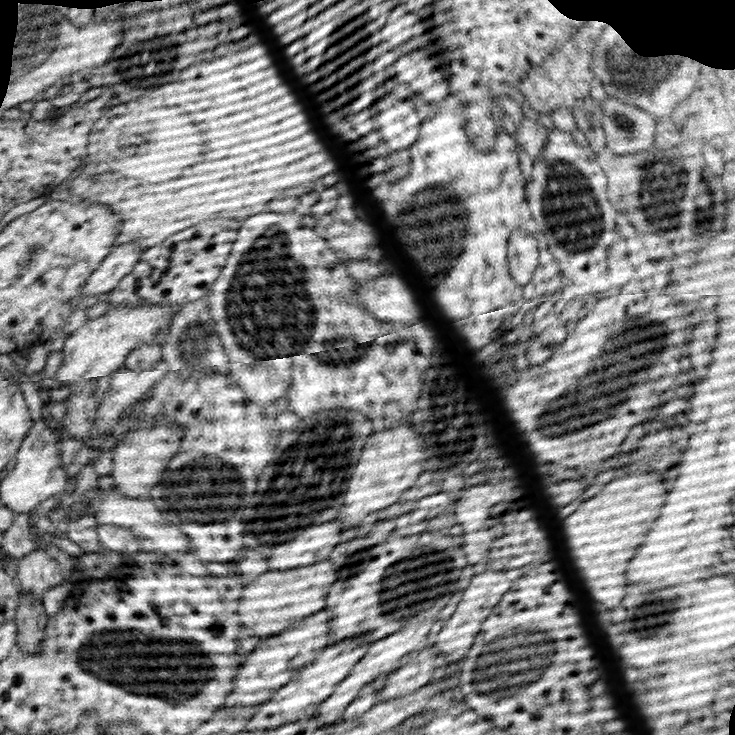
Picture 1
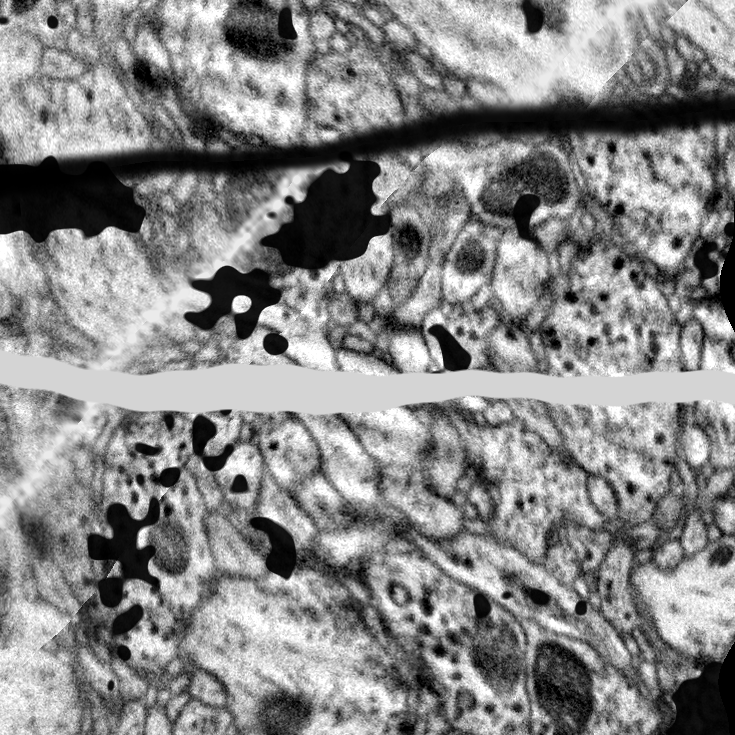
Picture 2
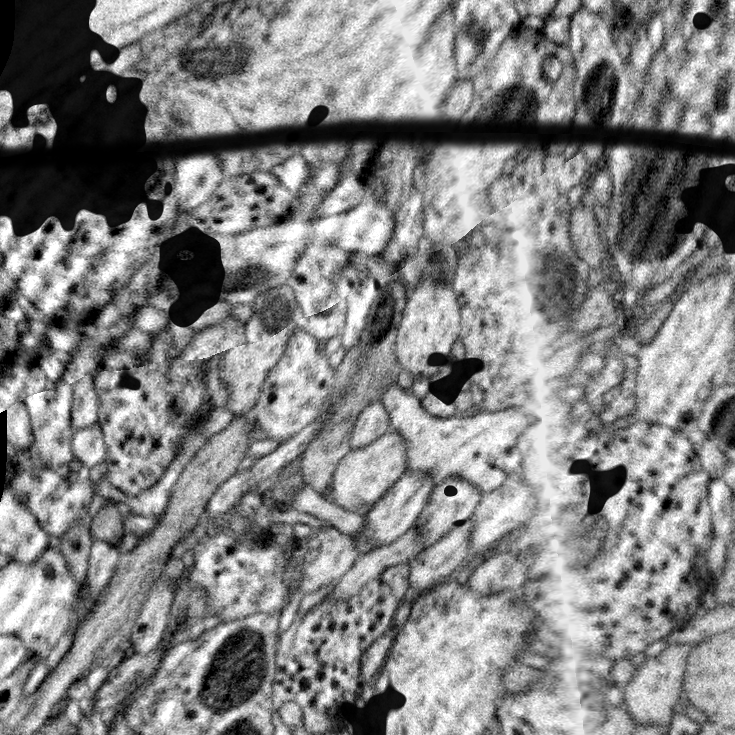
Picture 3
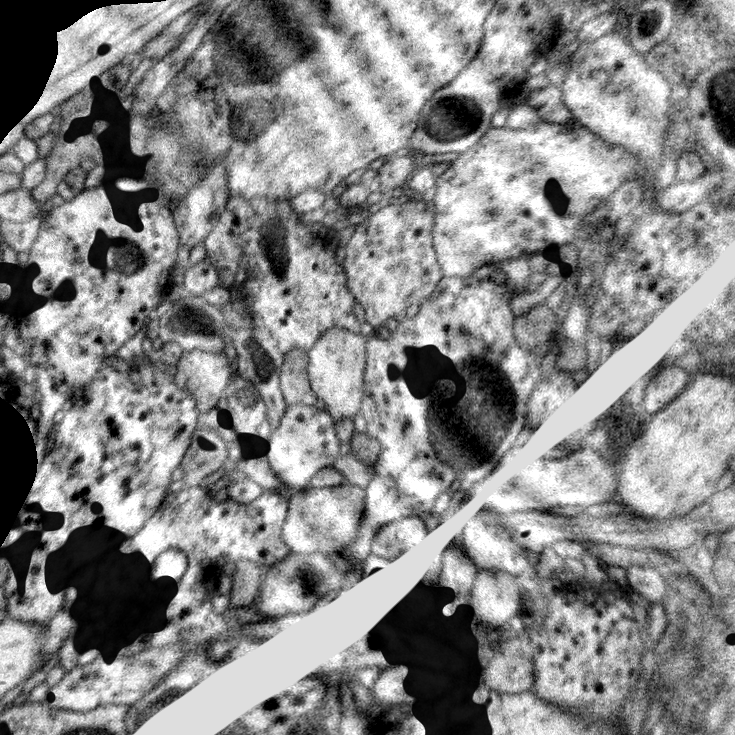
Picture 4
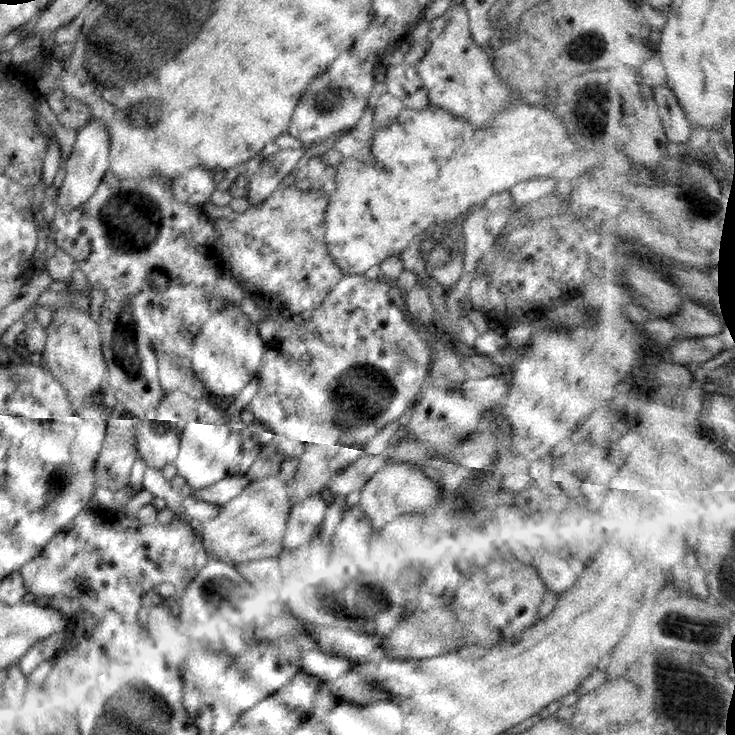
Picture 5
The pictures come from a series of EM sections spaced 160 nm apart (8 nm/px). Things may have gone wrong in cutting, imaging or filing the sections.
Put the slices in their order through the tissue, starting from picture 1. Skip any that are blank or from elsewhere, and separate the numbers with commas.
1, 3, 2, 4, 5

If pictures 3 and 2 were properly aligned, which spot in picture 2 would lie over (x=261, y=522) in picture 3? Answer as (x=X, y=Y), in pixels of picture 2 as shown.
(x=514, y=501)

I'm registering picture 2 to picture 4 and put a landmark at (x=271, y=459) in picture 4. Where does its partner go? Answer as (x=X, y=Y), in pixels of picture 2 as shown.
(x=428, y=341)

